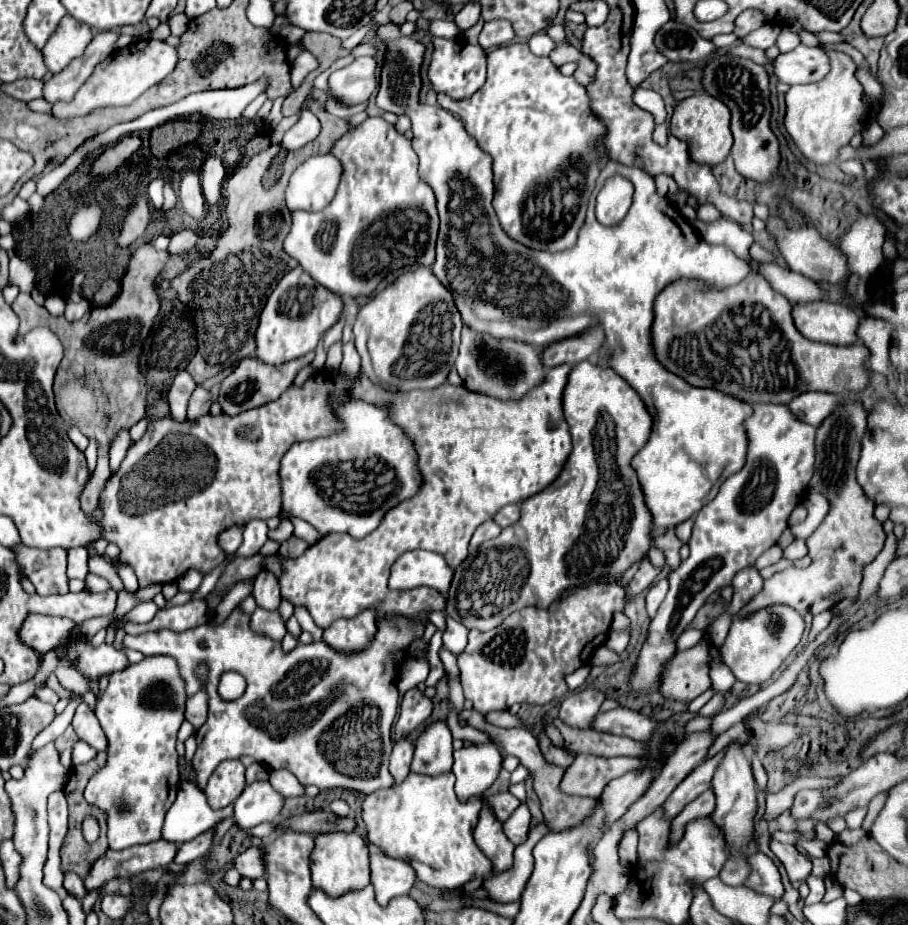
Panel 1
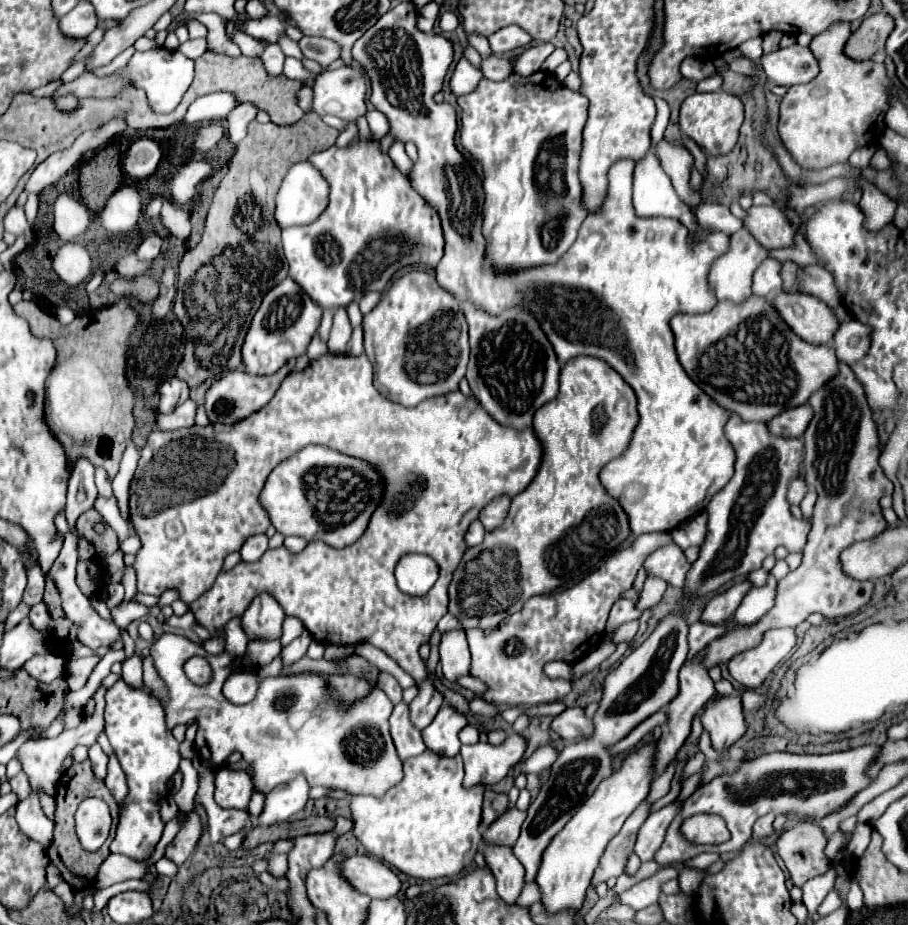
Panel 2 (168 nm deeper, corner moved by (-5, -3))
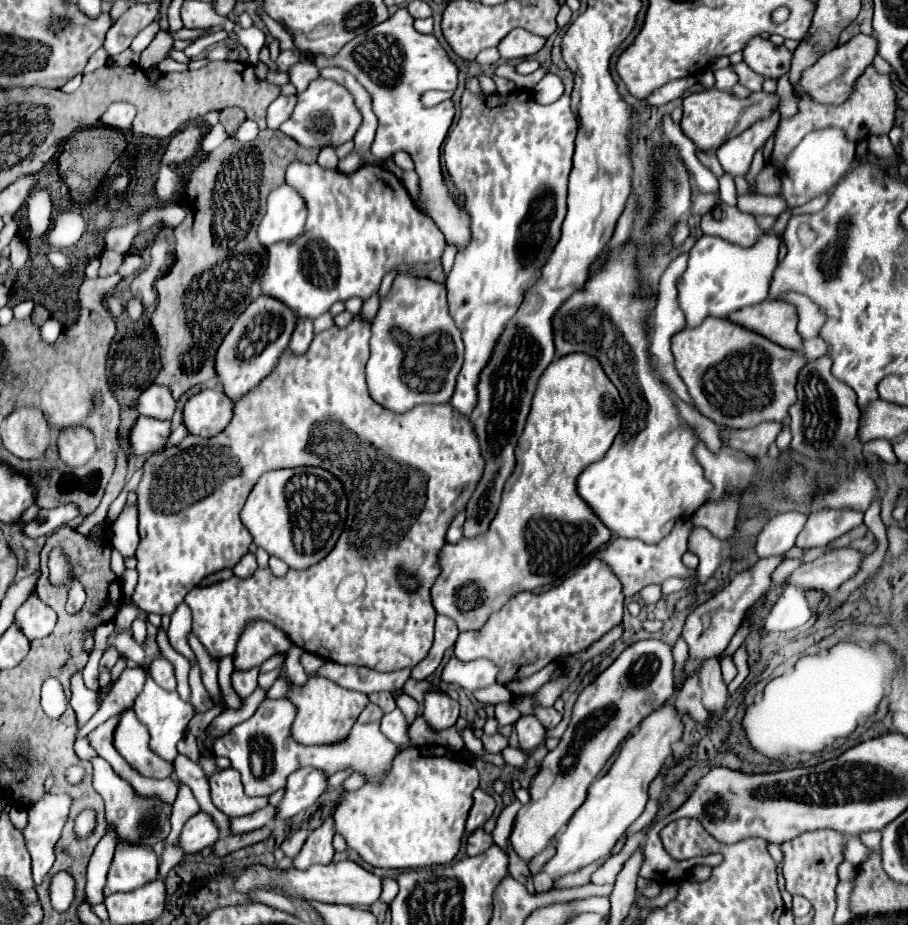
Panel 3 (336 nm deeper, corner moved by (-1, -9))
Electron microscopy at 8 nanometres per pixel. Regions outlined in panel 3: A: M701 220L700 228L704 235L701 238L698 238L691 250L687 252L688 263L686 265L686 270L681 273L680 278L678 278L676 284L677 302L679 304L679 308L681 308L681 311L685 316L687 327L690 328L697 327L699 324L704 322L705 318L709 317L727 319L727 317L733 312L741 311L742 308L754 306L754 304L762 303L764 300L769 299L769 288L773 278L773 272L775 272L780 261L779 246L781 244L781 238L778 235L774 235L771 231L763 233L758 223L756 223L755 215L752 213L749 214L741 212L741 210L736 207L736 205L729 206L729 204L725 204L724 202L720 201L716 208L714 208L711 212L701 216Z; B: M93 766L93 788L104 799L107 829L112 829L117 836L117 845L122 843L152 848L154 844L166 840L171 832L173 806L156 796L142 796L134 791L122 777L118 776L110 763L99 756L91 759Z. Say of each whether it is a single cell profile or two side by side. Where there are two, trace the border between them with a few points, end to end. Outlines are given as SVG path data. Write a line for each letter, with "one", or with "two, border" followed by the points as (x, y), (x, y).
A: two, border (763, 233), (748, 246), (732, 243), (717, 235), (704, 235)
B: one

